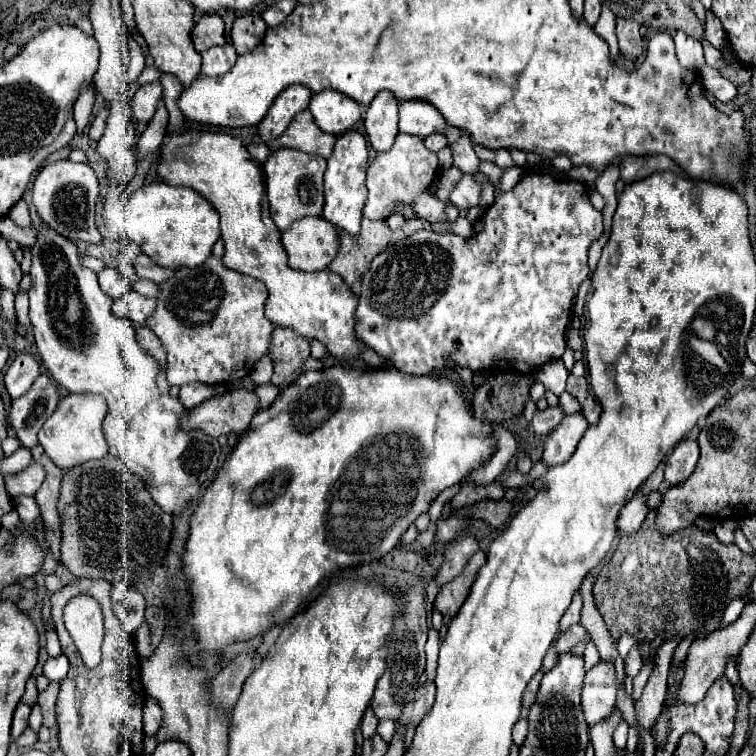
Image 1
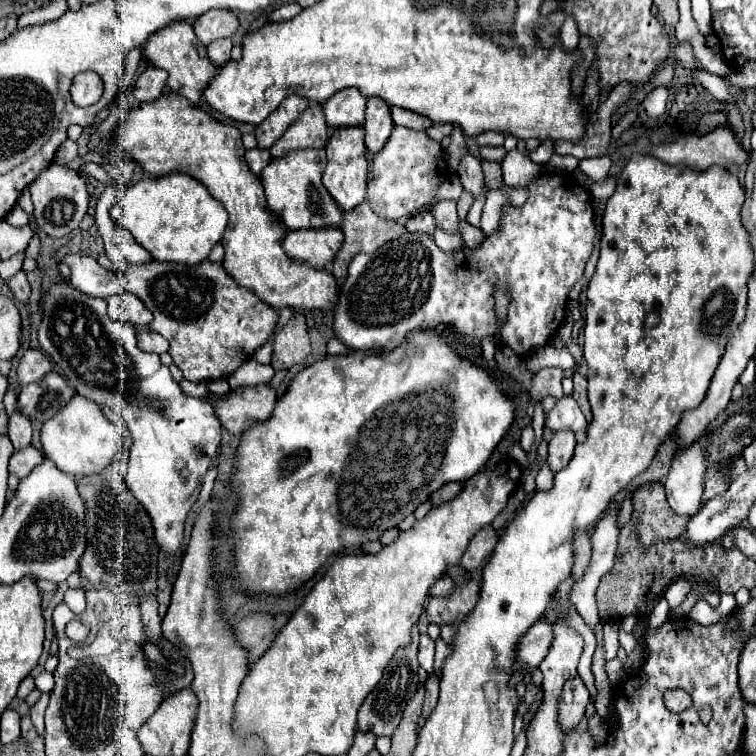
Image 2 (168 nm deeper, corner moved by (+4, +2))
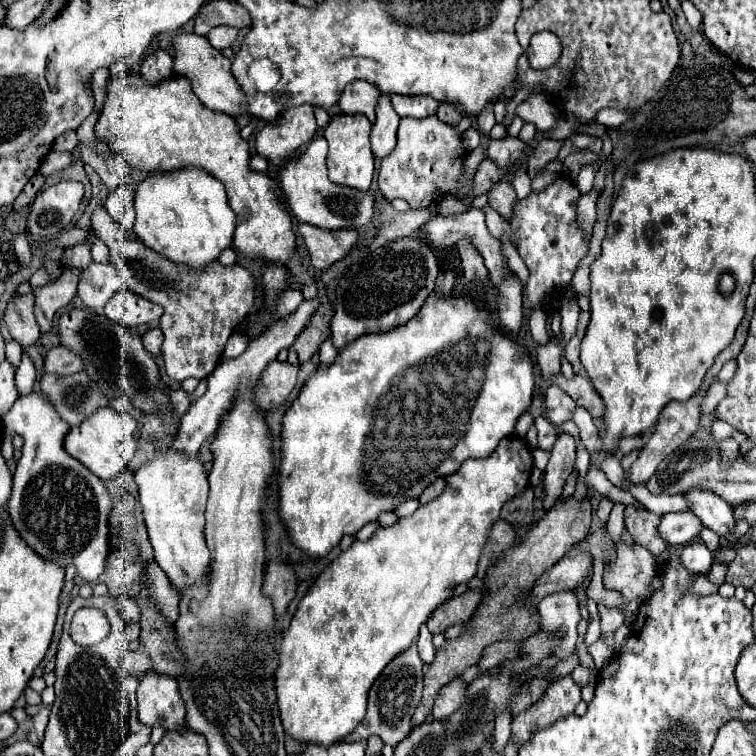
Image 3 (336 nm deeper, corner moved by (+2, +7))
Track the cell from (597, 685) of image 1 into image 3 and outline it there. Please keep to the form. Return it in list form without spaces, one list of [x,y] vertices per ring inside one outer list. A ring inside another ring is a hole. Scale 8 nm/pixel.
[[[571,675],[561,677],[549,685],[545,695],[535,705],[531,705],[531,709],[519,713],[511,721],[511,735],[515,737],[517,745],[523,745],[523,741],[531,739],[531,733],[555,723],[559,717],[571,715],[579,701],[581,687],[573,681]]]

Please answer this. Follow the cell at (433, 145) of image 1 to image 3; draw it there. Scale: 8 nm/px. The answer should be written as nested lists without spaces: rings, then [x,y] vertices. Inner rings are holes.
[[[439,105],[435,115],[439,121],[443,121],[447,125],[457,125],[463,117],[463,113],[459,113],[459,109],[451,109],[451,105]]]

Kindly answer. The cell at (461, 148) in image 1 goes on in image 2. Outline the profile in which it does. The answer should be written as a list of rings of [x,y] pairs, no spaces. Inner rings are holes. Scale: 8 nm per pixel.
[[[467,154],[467,156],[461,160],[459,178],[461,178],[463,188],[465,188],[473,198],[483,198],[483,196],[487,194],[487,190],[485,190],[485,180],[483,180],[483,170],[481,170],[481,162],[479,162],[473,154]]]

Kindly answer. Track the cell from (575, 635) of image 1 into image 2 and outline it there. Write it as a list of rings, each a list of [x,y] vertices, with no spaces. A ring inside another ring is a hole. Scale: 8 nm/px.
[[[535,622],[517,642],[517,662],[527,664],[529,668],[539,668],[543,658],[549,652],[549,644],[553,640],[551,622]]]

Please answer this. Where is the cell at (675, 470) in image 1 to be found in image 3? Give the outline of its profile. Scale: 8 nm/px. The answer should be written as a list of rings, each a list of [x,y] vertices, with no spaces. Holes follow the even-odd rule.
[[[689,489],[683,495],[691,511],[701,519],[705,527],[713,529],[717,535],[729,537],[731,529],[735,527],[735,519],[733,519],[733,507],[723,497],[707,489]]]

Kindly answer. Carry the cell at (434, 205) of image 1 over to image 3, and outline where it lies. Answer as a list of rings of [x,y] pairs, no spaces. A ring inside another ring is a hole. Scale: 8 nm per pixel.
[[[471,207],[469,211],[465,213],[457,213],[457,215],[435,215],[431,221],[427,221],[427,225],[423,225],[423,233],[427,237],[427,241],[433,245],[433,247],[451,247],[455,245],[459,239],[469,239],[477,251],[483,255],[485,259],[485,267],[489,269],[489,275],[491,275],[491,283],[493,285],[499,285],[505,277],[505,273],[509,271],[507,263],[505,263],[505,257],[501,255],[501,243],[499,239],[491,237],[487,227],[485,227],[485,215],[481,209],[475,209]]]

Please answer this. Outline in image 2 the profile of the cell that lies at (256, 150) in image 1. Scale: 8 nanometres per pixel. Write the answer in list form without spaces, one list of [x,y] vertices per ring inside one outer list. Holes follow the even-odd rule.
[[[253,148],[253,150],[247,150],[247,164],[249,168],[253,170],[255,176],[261,174],[261,170],[271,162],[271,154],[269,150],[259,150],[259,148]]]

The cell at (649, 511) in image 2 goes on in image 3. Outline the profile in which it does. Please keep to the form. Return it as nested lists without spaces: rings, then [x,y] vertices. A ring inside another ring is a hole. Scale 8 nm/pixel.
[[[627,505],[625,509],[625,527],[631,533],[633,541],[645,547],[647,551],[651,551],[653,555],[661,555],[663,551],[669,549],[669,543],[659,535],[657,529],[659,523],[661,523],[661,515],[651,513],[645,507]]]

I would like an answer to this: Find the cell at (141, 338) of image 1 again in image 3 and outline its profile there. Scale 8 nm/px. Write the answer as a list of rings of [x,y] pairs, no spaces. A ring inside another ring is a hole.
[[[149,329],[143,333],[143,345],[153,357],[161,353],[161,343],[163,343],[163,333],[159,329]]]

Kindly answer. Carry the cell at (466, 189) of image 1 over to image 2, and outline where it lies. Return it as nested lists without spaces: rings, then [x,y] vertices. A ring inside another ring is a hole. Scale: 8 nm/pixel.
[[[483,160],[483,172],[485,172],[485,184],[487,188],[501,188],[503,186],[503,178],[501,178],[501,162],[489,162]]]

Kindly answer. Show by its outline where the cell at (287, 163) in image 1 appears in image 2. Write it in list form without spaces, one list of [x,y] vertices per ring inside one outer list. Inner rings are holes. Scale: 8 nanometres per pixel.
[[[297,150],[283,158],[271,160],[261,172],[261,182],[265,188],[269,210],[289,228],[325,228],[341,226],[343,210],[333,202],[331,194],[321,184],[321,170],[325,170],[325,150]]]

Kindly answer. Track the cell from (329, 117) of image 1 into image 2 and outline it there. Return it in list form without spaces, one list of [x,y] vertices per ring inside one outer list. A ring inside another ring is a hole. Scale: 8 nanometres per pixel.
[[[345,88],[333,94],[325,104],[325,120],[331,128],[363,126],[367,98],[357,88]]]

